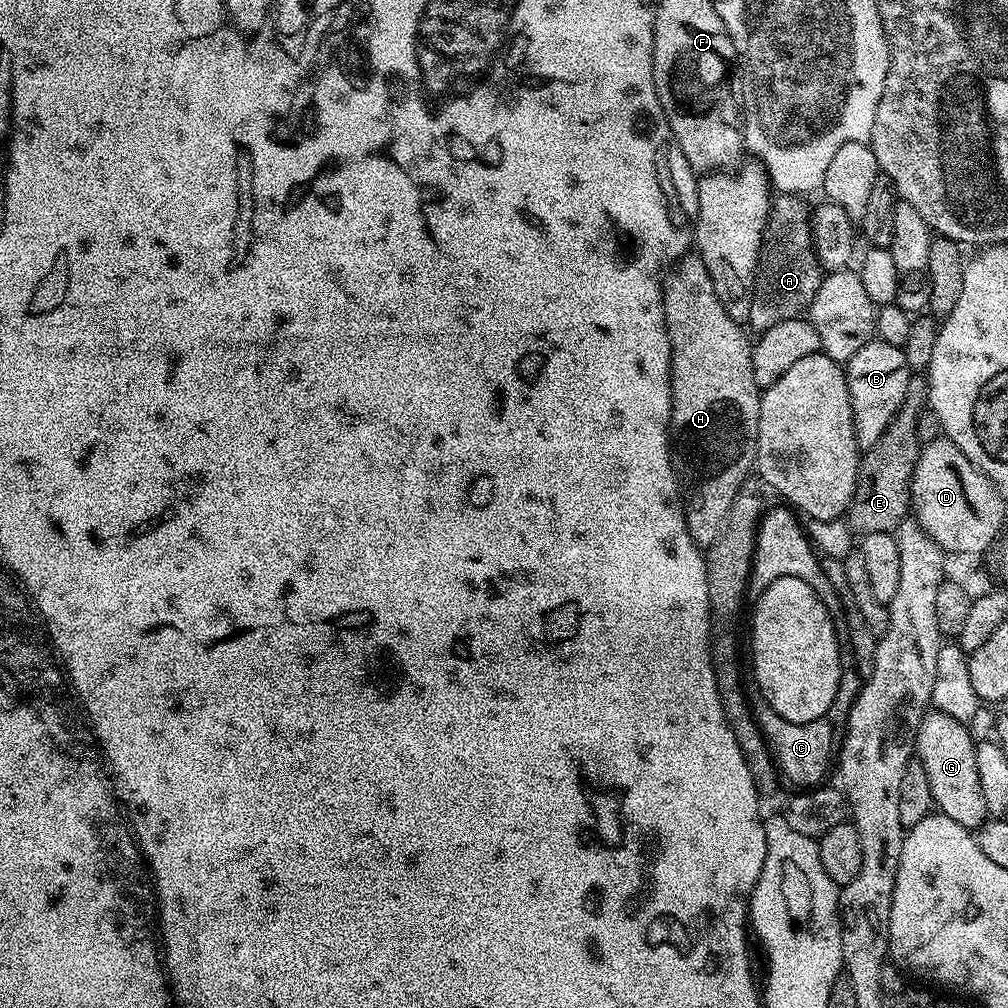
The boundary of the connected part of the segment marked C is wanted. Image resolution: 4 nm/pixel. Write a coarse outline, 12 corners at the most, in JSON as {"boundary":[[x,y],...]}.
{"boundary":[[762,698],[751,701],[783,779],[819,785],[834,754],[827,717],[786,722]]}

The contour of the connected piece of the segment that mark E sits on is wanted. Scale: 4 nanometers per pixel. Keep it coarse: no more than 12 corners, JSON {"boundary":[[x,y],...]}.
{"boundary":[[905,403],[860,457],[846,513],[856,534],[909,515],[922,447]]}

